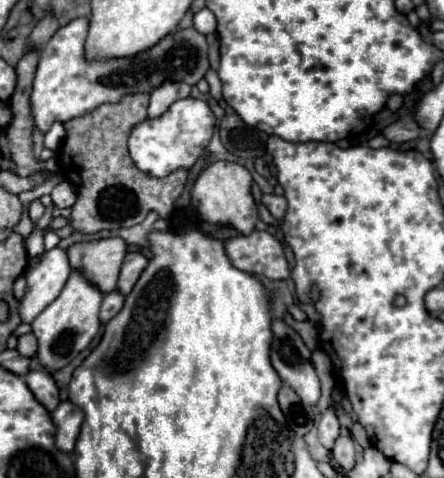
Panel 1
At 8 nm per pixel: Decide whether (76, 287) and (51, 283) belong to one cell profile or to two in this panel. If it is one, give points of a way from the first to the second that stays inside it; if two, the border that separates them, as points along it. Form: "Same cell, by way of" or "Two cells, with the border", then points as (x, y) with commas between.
Two cells, with the border (31, 324), (41, 313), (41, 310), (44, 310), (59, 296), (72, 271)

